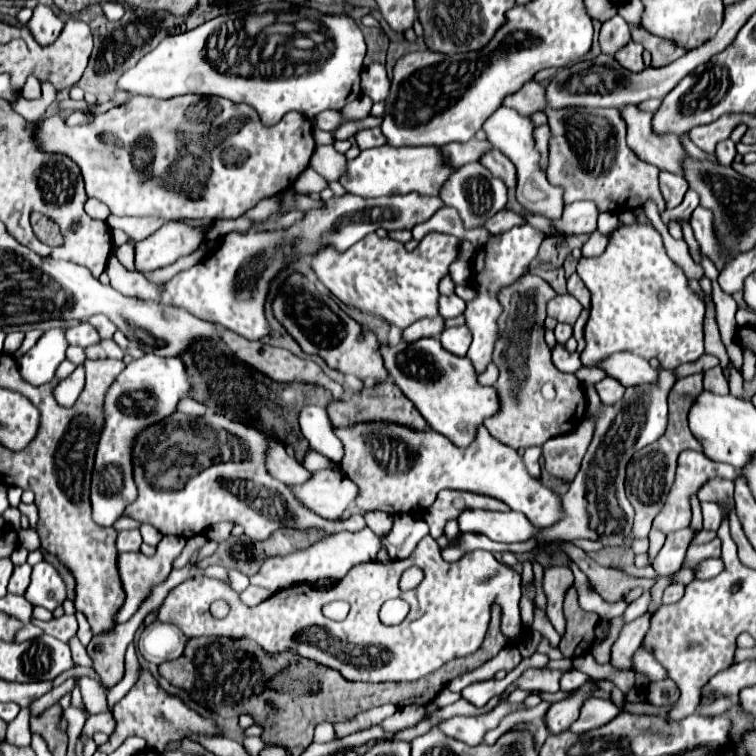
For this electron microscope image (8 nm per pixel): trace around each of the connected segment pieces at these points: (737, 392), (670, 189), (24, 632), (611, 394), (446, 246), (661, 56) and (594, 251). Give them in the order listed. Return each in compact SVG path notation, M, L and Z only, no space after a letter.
M732 368L730 372L729 388L732 395L743 397L743 377L735 368Z
M660 171L660 191L666 201L666 207L672 209L682 203L684 193L688 191L688 183L682 175L676 175L670 171Z
M26 623L26 625L18 631L18 635L14 637L14 641L20 643L20 641L26 641L26 639L34 639L34 637L38 637L38 635L42 635L42 629L38 629L38 627L32 625L32 623Z
M604 377L604 379L598 381L594 387L596 387L596 393L598 393L598 397L600 397L600 401L602 401L604 405L610 405L610 403L616 403L618 399L622 399L624 387L622 387L616 379Z
M436 231L428 233L414 251L406 251L402 243L388 237L368 233L344 253L338 253L334 247L324 247L314 253L312 269L318 281L322 281L342 303L382 317L398 329L406 329L418 319L438 315L438 283L458 259L460 247L462 241L458 237Z
M632 29L632 41L640 43L652 53L652 63L650 63L652 67L664 67L686 53L686 49L680 49L674 43L668 43L664 39L658 39L644 29Z
M594 231L590 235L590 239L582 247L582 257L596 257L596 255L600 255L606 249L606 243L608 243L608 237L598 235L598 231Z

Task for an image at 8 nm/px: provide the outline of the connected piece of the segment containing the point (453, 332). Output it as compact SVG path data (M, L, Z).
M450 327L440 335L442 347L454 355L466 355L470 347L470 339L472 335L468 327Z

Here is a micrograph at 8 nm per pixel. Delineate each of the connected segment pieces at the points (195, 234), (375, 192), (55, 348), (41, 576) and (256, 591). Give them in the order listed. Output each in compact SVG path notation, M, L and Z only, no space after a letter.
M180 221L164 223L148 239L136 243L136 267L138 271L154 271L172 265L176 259L194 253L206 239L206 231L212 227L200 225L192 227Z
M382 145L362 151L354 161L348 161L348 171L342 175L342 187L360 197L400 195L416 191L420 195L438 195L442 185L454 175L454 167L444 159L440 147L392 147Z
M50 329L46 331L38 343L18 361L18 371L20 377L34 385L46 385L54 379L54 371L56 367L64 361L64 353L66 353L66 339L64 339L64 329Z
M40 561L32 569L32 583L26 589L24 597L32 605L42 605L48 611L54 611L66 599L66 583L52 563Z
M250 585L239 597L244 604L253 607L260 604L271 595L272 594L267 589Z

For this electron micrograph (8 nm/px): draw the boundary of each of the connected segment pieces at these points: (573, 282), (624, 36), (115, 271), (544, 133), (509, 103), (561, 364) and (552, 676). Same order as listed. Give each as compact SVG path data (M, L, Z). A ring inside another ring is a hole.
M574 273L568 277L568 293L574 295L584 309L590 309L590 291L586 289L586 285L582 283L582 279Z
M614 15L608 21L604 21L604 25L600 29L600 49L602 49L602 53L614 55L628 41L630 41L630 25L620 15Z
M110 257L108 259L108 265L106 265L106 273L110 277L110 285L124 293L124 295L130 295L130 297L140 297L140 299L152 299L152 301L158 301L158 303L164 303L164 299L158 295L158 285L146 281L138 271L130 273L126 271L116 257Z
M544 125L544 127L536 127L534 129L534 145L536 145L536 149L540 151L540 167L542 167L542 171L546 171L546 167L548 167L548 141L550 141L550 129L548 129L548 125Z
M528 81L520 91L504 97L502 105L516 109L524 117L530 117L534 111L544 111L546 107L542 107L542 85Z
M562 343L554 345L554 349L552 349L552 361L564 373L574 373L574 371L578 371L582 367L580 355L578 353L568 353Z
M530 667L530 669L526 669L512 685L508 685L508 689L502 693L500 703L505 701L505 698L507 698L514 689L556 693L556 691L560 689L560 685L558 685L560 677L562 677L562 671L558 671L558 669L536 669L536 667Z

